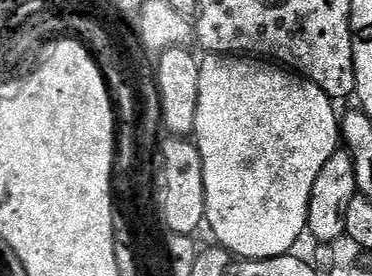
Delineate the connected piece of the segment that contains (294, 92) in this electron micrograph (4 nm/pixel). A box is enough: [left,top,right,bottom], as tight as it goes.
[193,54,341,260]

